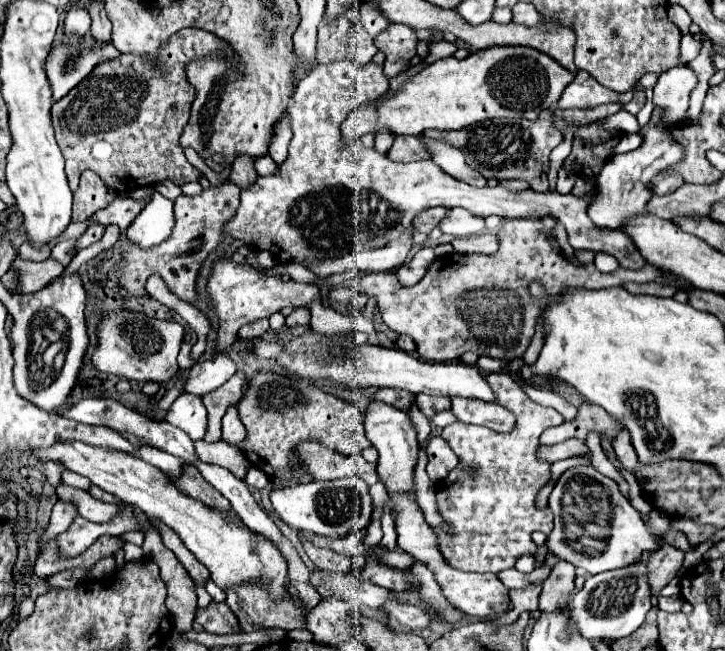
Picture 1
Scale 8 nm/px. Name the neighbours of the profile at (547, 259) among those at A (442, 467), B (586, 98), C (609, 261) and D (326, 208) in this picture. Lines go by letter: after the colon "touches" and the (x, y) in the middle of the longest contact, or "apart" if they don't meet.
A: apart
B: apart
C: touches (602, 271)
D: touches (532, 219)

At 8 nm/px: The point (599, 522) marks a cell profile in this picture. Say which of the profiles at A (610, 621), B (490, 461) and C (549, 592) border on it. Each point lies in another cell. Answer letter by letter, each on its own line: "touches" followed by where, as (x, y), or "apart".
A: touches (622, 567)
B: touches (553, 520)
C: touches (568, 562)

